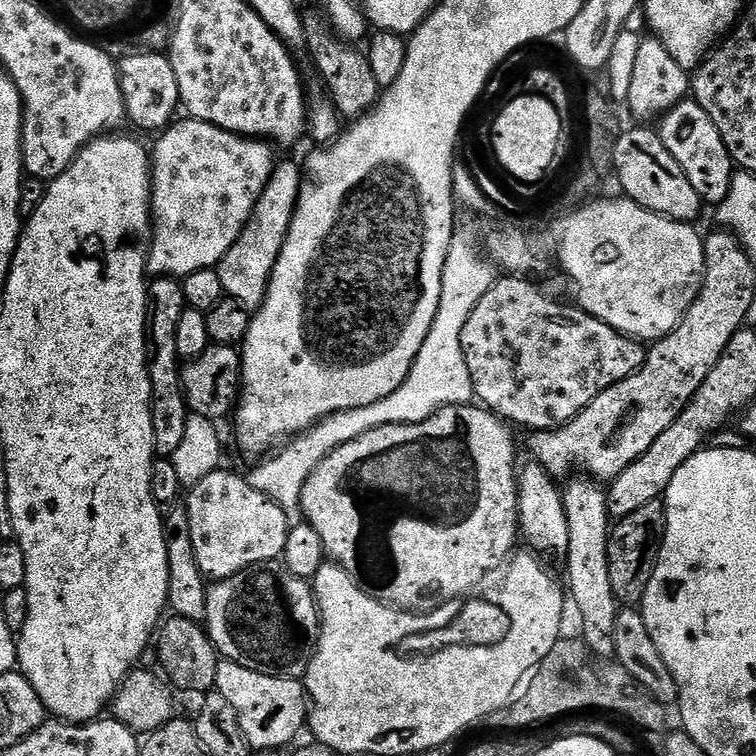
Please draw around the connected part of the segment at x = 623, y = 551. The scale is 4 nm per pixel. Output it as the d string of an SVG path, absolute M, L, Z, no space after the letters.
M663 499L646 502L646 506L638 506L634 514L626 514L615 521L608 538L608 569L612 592L621 605L636 606L643 601L646 586L650 586L650 578L654 578L654 566L660 557L665 530Z

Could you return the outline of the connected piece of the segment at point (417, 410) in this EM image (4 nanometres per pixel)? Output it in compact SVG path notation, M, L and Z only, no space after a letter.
M453 235L448 251L442 278L442 298L438 302L438 314L434 314L434 326L430 326L430 334L426 334L426 342L422 342L422 350L418 350L418 358L414 358L414 366L410 366L406 382L402 382L394 394L370 406L342 410L327 416L308 432L289 440L275 455L268 458L273 460L265 459L265 464L247 477L254 490L262 490L262 494L282 506L282 514L286 514L288 525L305 523L304 512L300 509L302 490L310 474L314 474L318 465L327 456L334 454L336 448L346 446L346 442L354 442L354 438L362 438L362 434L378 426L426 422L426 418L438 410L473 403L470 370L466 370L466 358L462 354L462 329L466 326L466 318L470 318L474 306L478 306L486 290L496 284L498 268L482 251L481 245L476 245L474 237L460 235Z

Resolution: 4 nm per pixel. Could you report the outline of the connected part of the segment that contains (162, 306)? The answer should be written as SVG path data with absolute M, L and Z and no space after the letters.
M158 276L148 286L148 377L152 391L152 417L154 418L154 442L156 456L171 458L185 437L190 415L180 381L182 367L178 350L174 346L174 330L178 330L178 318L182 318L186 305L184 285L171 276Z

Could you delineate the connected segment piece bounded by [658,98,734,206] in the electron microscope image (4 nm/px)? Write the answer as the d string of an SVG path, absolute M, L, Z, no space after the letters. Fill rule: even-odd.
M685 98L659 117L658 131L666 150L670 150L678 166L686 170L686 178L690 178L690 186L698 190L701 201L709 206L722 203L726 194L730 194L734 165L732 155L726 150L726 142L722 142L722 134L718 134L718 126L710 122L710 114L706 114L695 100Z

